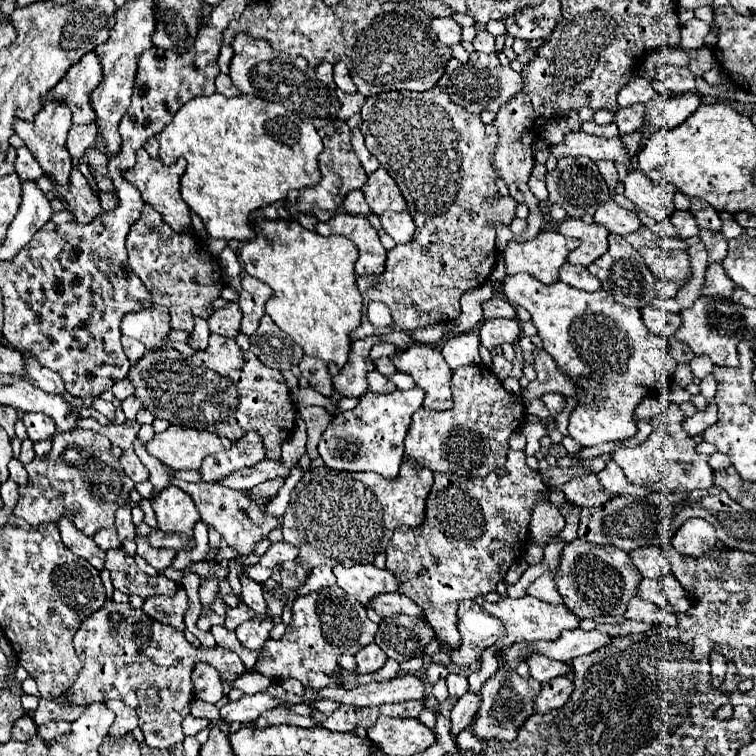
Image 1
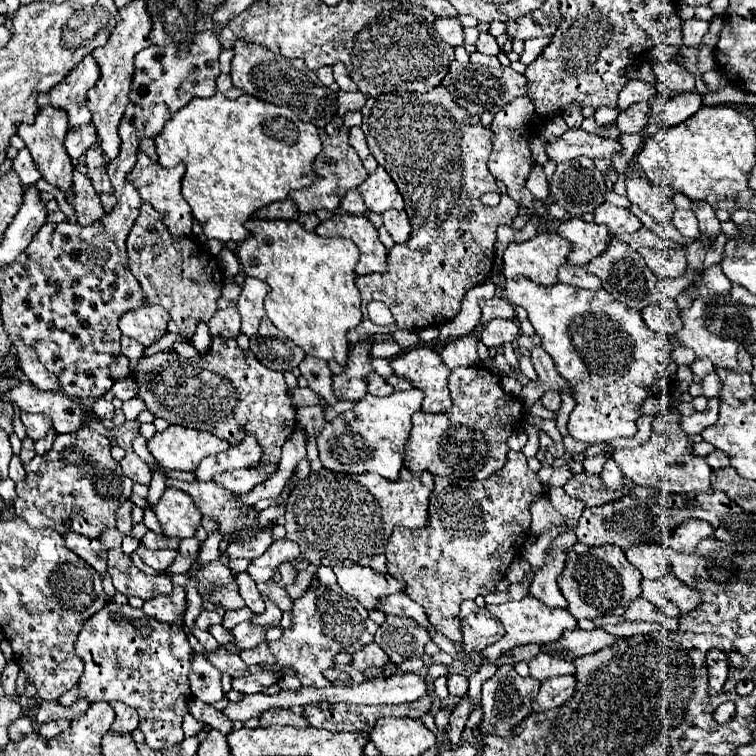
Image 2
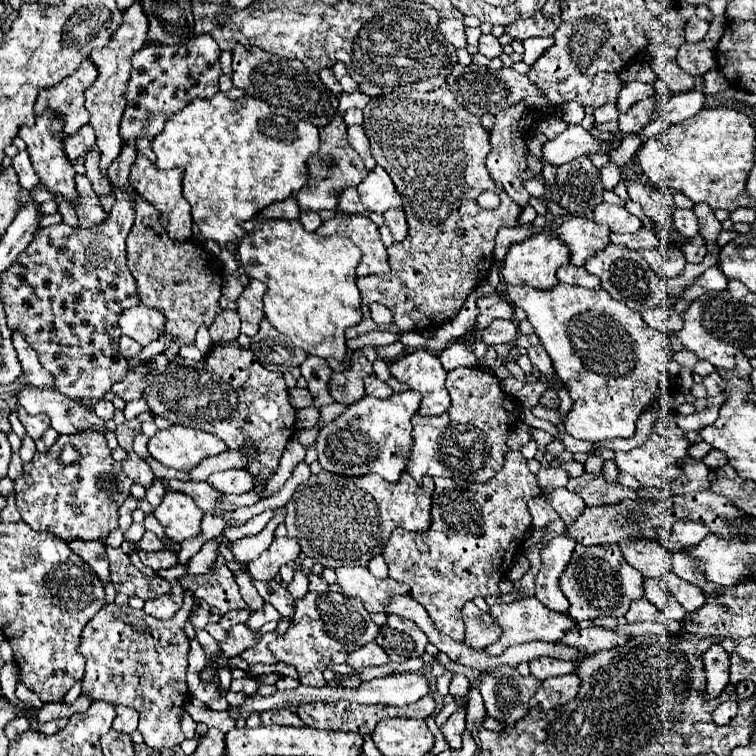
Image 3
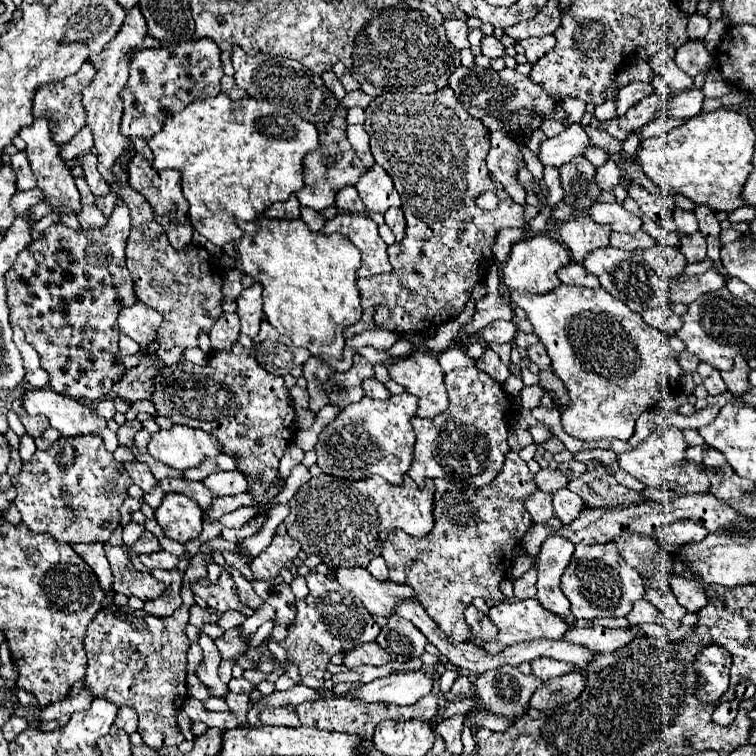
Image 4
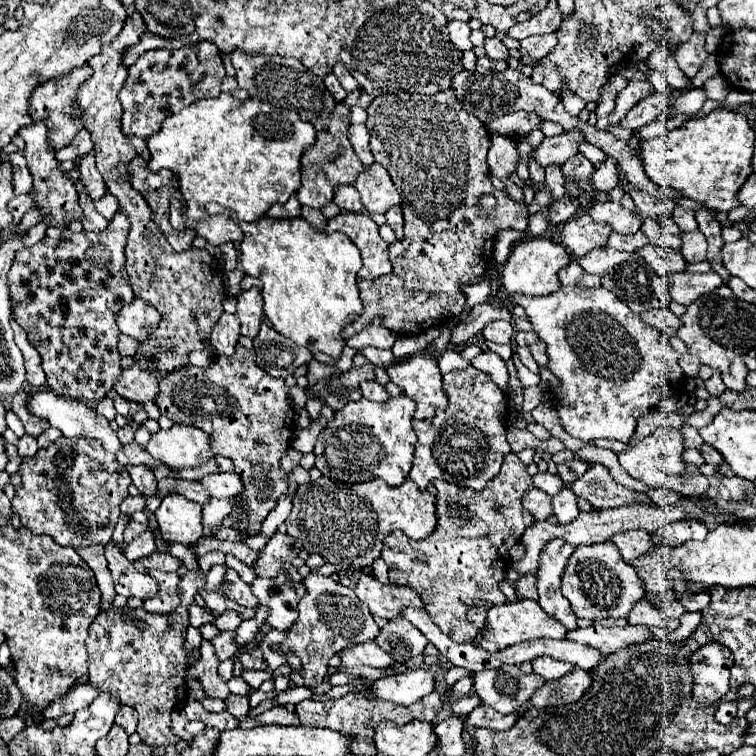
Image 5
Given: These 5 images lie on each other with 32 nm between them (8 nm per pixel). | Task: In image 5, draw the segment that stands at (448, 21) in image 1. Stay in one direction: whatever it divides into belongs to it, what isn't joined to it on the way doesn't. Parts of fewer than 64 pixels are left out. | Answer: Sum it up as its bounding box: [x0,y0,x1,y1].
[448,20,472,50]

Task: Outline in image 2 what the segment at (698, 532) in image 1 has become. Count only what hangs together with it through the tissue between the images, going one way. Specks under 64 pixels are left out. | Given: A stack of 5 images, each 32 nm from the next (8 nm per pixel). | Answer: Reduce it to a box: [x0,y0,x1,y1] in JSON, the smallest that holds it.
[670,520,714,554]

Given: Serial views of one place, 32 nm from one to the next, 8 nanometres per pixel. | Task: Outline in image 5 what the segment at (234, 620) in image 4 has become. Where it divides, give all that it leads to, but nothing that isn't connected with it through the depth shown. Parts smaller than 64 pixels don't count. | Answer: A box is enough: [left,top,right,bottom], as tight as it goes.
[214,610,242,630]

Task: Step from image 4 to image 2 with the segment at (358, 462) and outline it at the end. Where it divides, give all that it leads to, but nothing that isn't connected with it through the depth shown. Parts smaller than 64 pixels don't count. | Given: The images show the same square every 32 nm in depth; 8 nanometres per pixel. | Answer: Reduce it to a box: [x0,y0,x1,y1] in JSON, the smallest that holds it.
[318,388,424,480]

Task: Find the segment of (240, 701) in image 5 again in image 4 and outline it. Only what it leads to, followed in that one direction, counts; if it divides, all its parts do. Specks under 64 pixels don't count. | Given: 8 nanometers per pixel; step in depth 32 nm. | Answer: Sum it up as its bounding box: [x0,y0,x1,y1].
[225,691,249,727]

